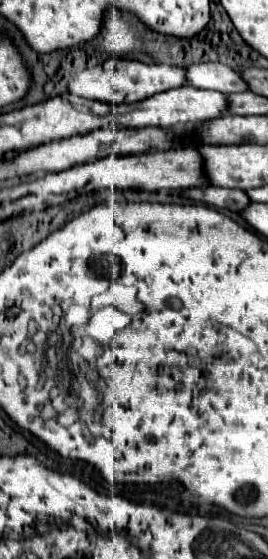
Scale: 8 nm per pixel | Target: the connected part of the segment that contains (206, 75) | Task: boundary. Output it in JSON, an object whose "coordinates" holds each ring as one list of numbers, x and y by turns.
{"coordinates":[[198,63,190,65,186,73,188,85,198,89,214,89,220,93,242,93,248,91,242,75,222,63]]}

